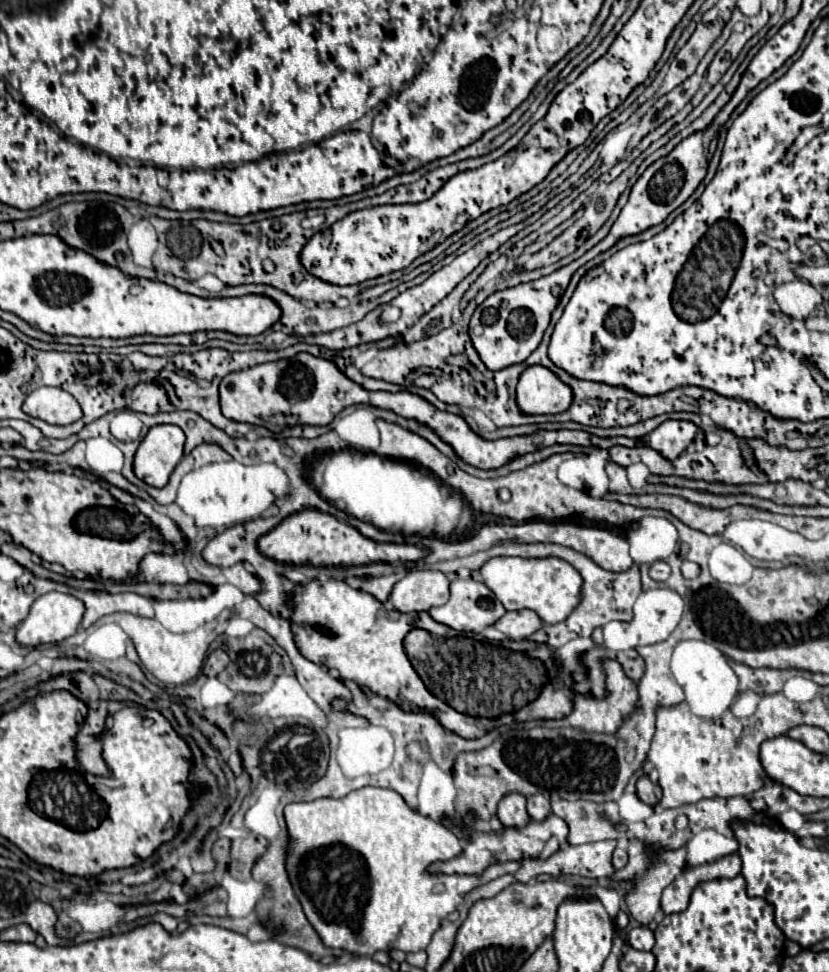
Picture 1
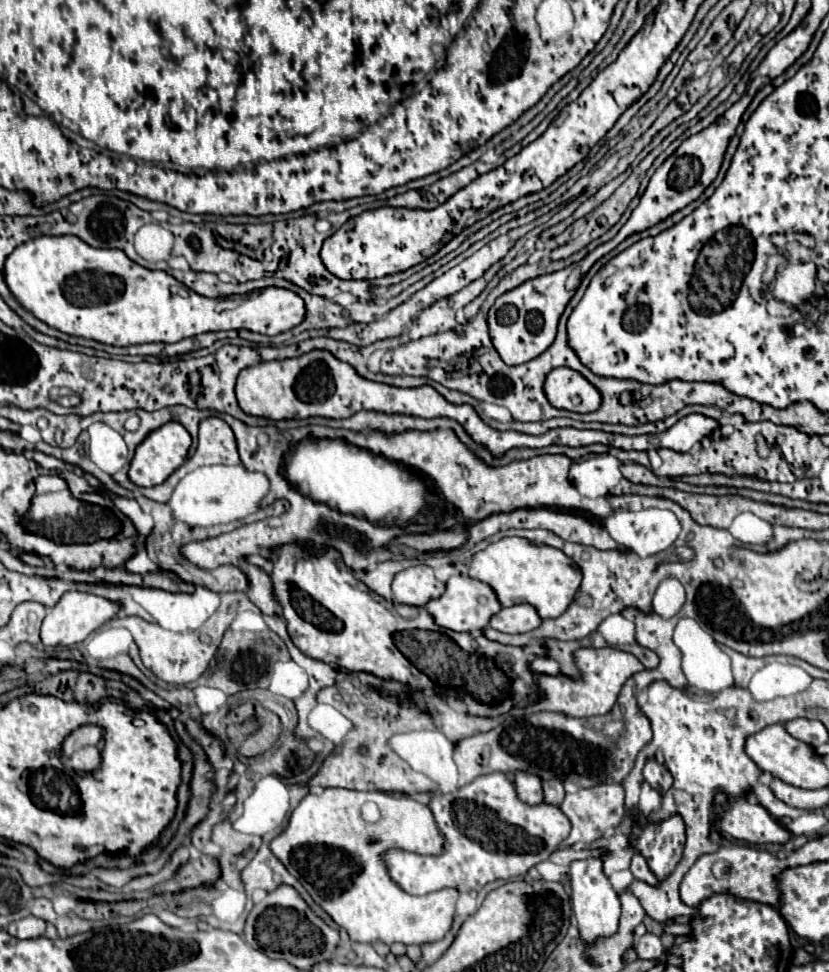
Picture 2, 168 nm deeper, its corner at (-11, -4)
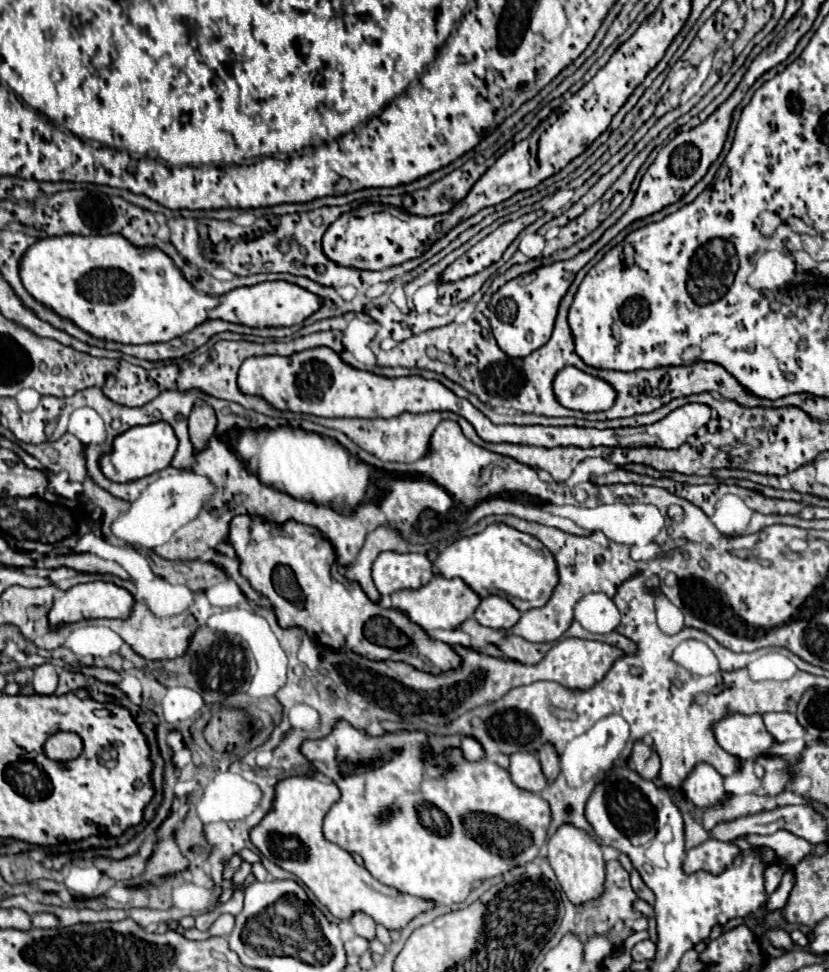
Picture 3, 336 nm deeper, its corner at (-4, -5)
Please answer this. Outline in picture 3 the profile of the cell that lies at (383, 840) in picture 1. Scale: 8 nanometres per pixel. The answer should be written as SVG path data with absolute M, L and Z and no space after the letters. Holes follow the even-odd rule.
M290 777L280 781L276 785L274 809L252 829L250 839L266 859L284 871L294 873L336 919L348 921L356 911L362 911L388 931L402 931L414 917L434 909L436 903L430 899L408 897L382 885L366 871L366 867L360 867L348 851L324 837L324 817L338 799L340 791L332 781L318 777Z

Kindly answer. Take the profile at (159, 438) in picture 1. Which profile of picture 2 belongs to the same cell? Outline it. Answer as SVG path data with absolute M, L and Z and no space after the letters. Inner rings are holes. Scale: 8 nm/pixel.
M167 422L167 424L159 426L157 430L147 434L147 438L135 448L135 456L133 456L133 460L129 464L129 472L127 472L129 480L137 486L157 486L157 484L165 482L169 478L169 474L185 462L189 446L191 446L191 436L179 422Z

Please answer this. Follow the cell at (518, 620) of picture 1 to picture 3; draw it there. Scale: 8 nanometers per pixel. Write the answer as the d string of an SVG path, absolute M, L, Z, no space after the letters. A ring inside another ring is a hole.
M492 595L492 599L482 599L474 613L474 619L492 629L510 629L520 621L520 611L508 603L508 599Z

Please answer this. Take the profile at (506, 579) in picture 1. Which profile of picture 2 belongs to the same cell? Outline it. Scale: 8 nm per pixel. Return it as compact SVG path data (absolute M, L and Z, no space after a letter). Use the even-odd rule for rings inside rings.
M507 536L491 542L485 550L479 550L471 556L467 568L471 578L477 578L493 588L501 606L527 602L543 620L561 616L581 584L581 570L569 556L553 546L533 544L531 540L519 536Z

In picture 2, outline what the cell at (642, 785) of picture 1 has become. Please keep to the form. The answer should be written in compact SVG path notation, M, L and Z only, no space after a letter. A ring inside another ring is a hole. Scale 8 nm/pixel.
M649 758L647 760L647 764L645 764L645 768L643 768L643 776L645 776L645 780L655 788L655 790L659 790L659 792L663 792L661 790L661 784L671 784L673 780L671 780L671 774L667 772L667 768L663 766L663 764L659 764L655 758Z

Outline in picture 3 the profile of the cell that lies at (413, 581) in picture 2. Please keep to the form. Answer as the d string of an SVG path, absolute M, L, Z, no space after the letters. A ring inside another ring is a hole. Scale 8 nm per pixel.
M384 551L378 555L372 567L372 579L376 589L382 595L392 595L402 589L420 589L430 579L432 563L426 555L420 553L390 553Z

